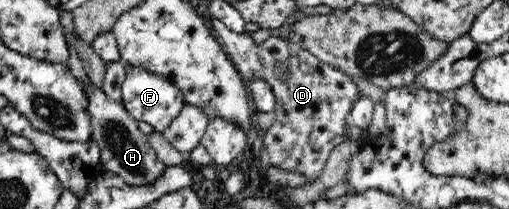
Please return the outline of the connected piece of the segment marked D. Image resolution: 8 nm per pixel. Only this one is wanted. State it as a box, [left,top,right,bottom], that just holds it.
[209,16,362,178]

